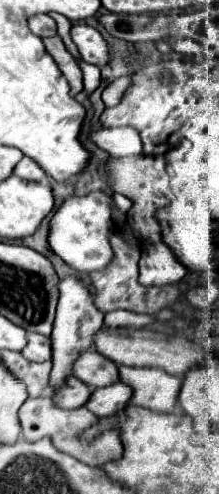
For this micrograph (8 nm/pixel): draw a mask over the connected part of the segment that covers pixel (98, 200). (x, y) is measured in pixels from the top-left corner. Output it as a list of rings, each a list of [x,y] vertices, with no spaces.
[[[93,191],[85,197],[67,197],[49,221],[49,245],[51,249],[75,271],[89,273],[103,269],[111,259],[113,251],[109,245],[111,233],[111,197],[103,191]]]

